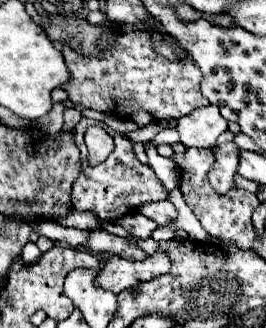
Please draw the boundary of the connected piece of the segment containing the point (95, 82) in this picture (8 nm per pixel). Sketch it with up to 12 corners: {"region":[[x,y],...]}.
{"region":[[116,32],[62,48],[74,104],[148,126],[208,106],[194,60]]}

